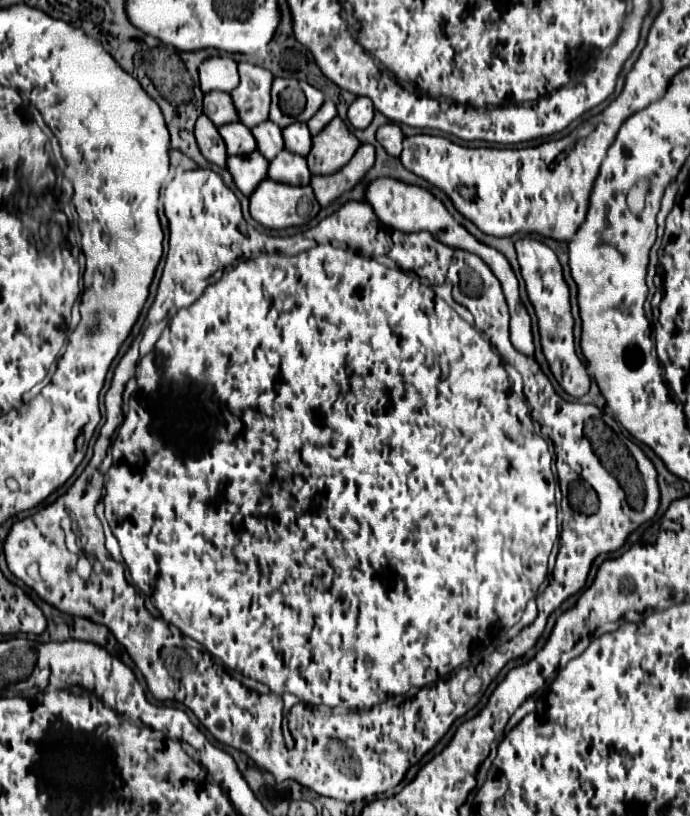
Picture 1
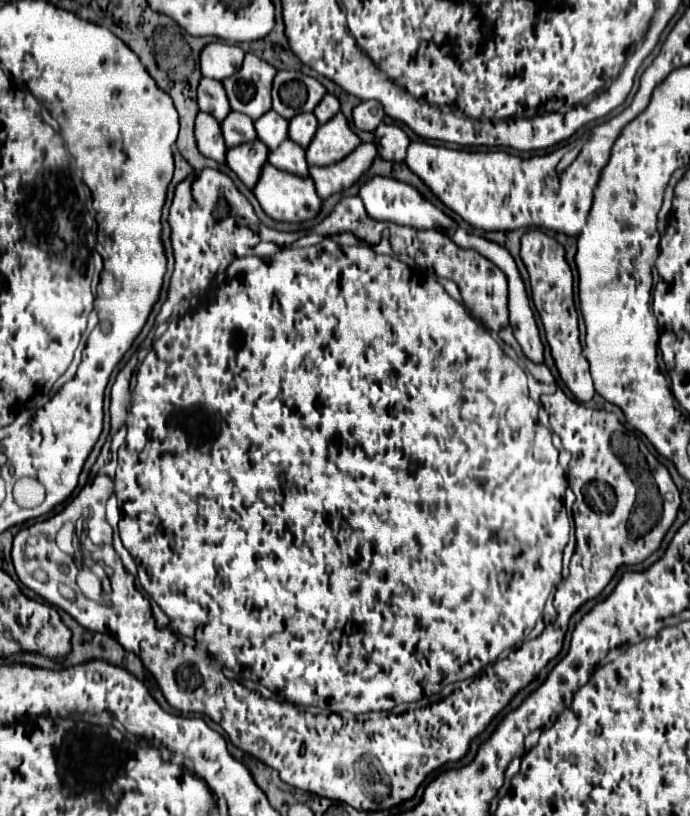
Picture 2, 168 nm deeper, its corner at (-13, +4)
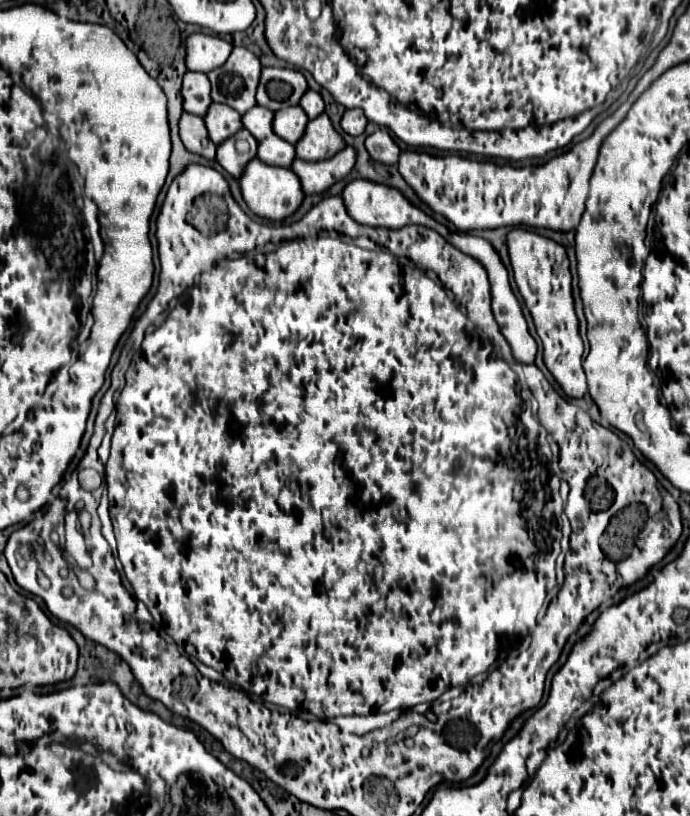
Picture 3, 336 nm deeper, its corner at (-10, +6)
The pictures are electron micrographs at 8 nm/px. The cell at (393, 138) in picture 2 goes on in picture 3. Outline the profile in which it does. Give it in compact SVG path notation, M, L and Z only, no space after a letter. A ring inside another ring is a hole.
M378 129L372 135L366 137L366 149L374 161L380 161L384 165L396 165L400 157L398 143L390 137L386 129Z

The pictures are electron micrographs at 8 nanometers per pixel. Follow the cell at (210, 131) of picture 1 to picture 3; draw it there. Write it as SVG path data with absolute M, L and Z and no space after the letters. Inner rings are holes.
M184 113L182 121L180 121L180 137L190 153L202 155L210 161L216 157L216 145L210 141L202 117L192 115L192 113Z

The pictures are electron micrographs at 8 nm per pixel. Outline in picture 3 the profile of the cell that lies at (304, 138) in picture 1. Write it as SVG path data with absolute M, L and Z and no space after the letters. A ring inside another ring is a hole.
M290 107L290 109L280 109L274 115L274 133L282 137L284 141L290 141L292 145L302 137L306 125L308 125L308 115L304 113L302 107Z

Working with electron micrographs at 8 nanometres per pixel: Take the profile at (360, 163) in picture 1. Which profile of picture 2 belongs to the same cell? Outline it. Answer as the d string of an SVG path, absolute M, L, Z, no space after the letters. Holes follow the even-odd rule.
M361 143L353 153L349 153L345 159L337 161L335 165L311 167L309 175L315 183L317 195L321 199L327 199L333 193L349 189L371 167L375 157L377 157L377 147L373 147L373 143Z

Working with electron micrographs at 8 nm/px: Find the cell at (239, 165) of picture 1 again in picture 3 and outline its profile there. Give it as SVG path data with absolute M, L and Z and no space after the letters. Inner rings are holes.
M240 129L240 133L232 135L230 139L218 145L216 159L234 179L240 179L248 161L256 157L256 151L258 151L258 141L252 137L252 133Z

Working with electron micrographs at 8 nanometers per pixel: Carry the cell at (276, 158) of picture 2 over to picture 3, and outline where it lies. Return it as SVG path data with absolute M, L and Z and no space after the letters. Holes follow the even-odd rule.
M270 135L258 145L258 159L268 165L290 167L296 159L296 151L294 145L290 145L288 141L280 139L278 135Z

